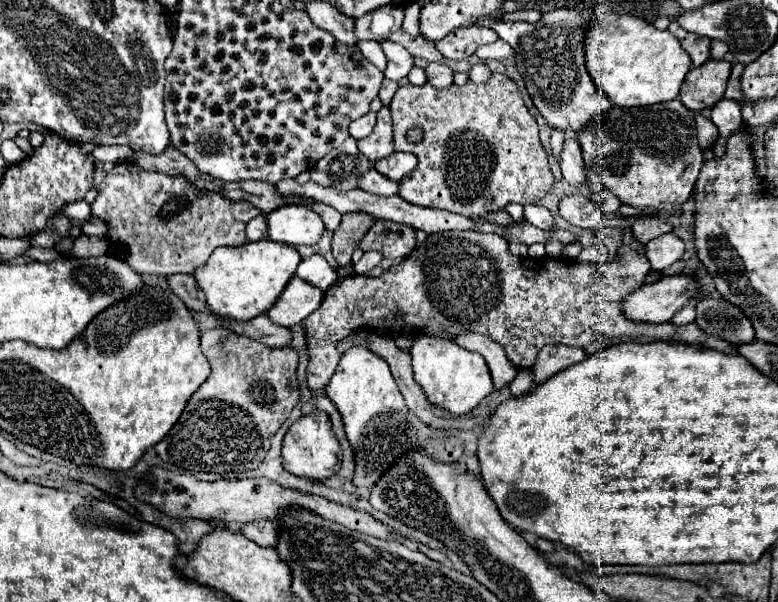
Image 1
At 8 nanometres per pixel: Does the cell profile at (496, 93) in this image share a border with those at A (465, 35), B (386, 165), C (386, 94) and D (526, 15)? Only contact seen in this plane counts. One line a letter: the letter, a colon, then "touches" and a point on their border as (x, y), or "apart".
A: apart
B: touches (414, 166)
C: touches (392, 96)
D: apart

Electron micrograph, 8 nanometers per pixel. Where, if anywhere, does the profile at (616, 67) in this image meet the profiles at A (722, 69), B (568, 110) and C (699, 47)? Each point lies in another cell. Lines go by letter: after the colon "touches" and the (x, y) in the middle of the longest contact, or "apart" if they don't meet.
A: touches (683, 81)
B: touches (588, 70)
C: touches (686, 53)

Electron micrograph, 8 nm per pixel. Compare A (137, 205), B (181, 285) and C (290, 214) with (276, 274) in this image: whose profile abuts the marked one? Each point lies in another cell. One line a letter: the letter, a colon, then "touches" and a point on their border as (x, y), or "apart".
A: touches (214, 250)
B: touches (212, 309)
C: touches (281, 243)

